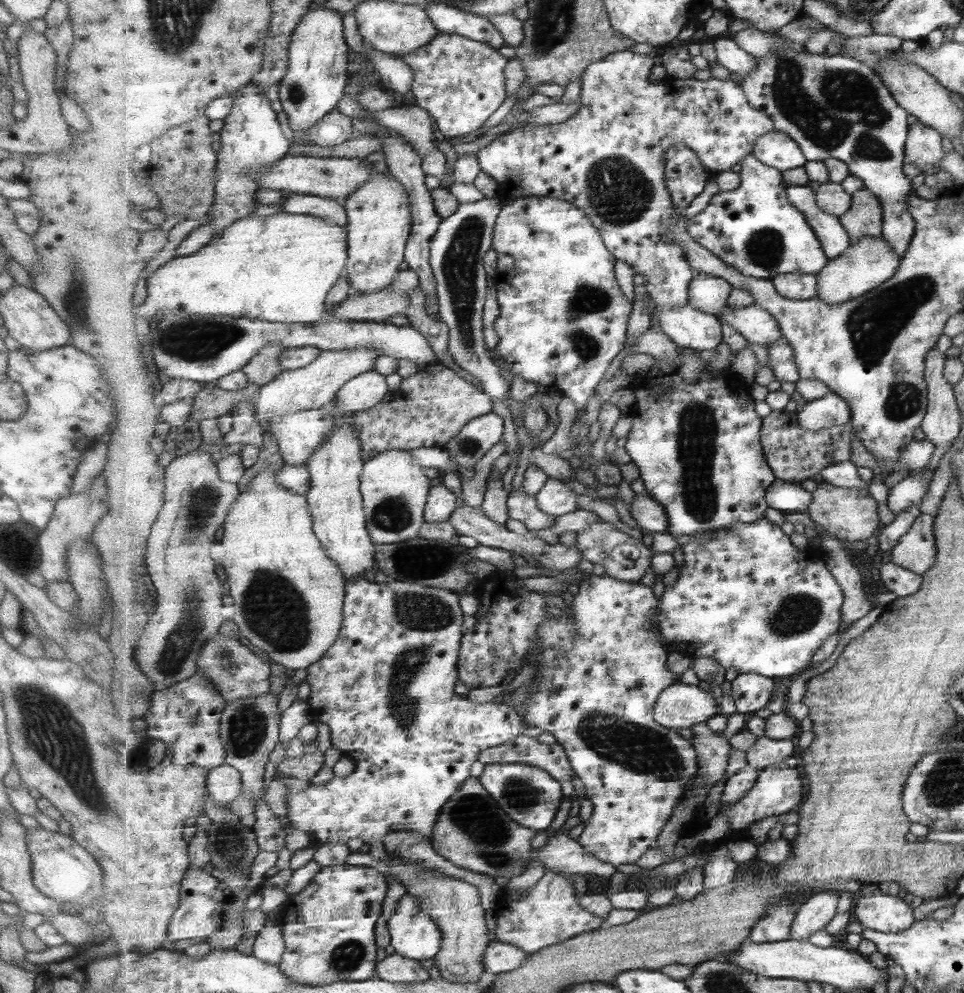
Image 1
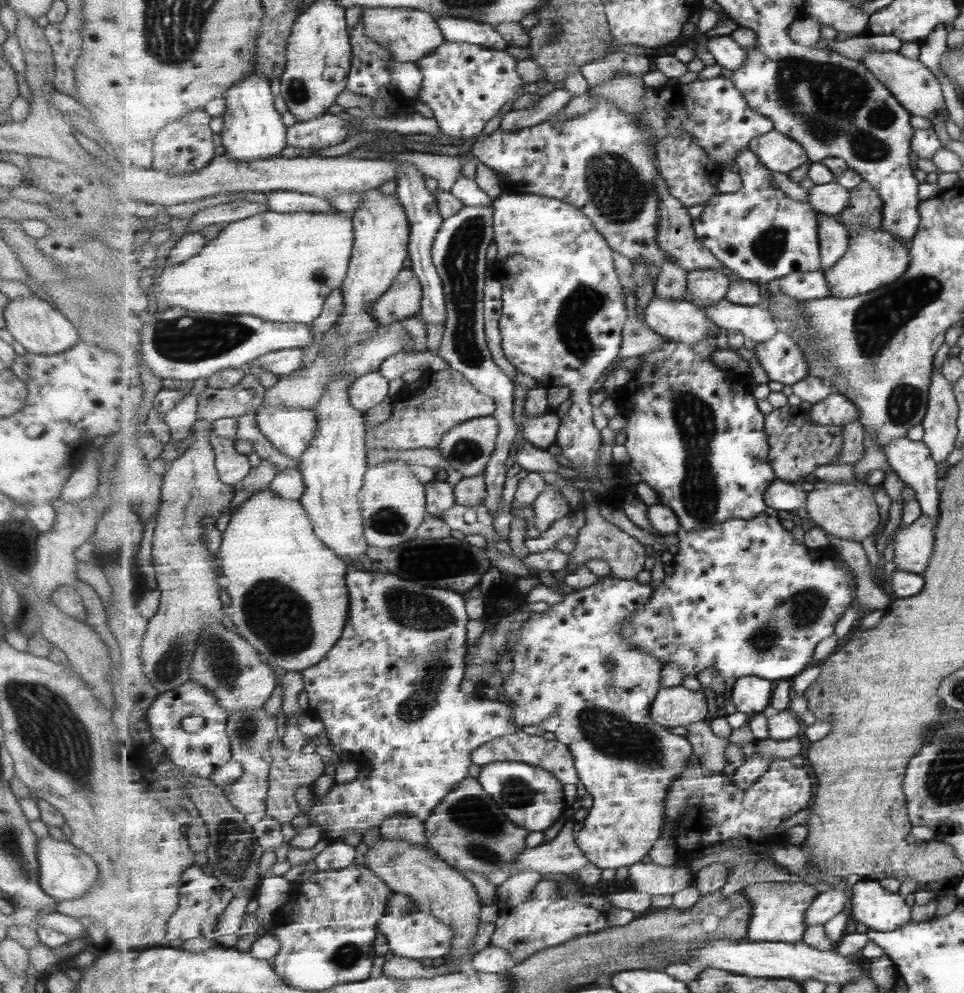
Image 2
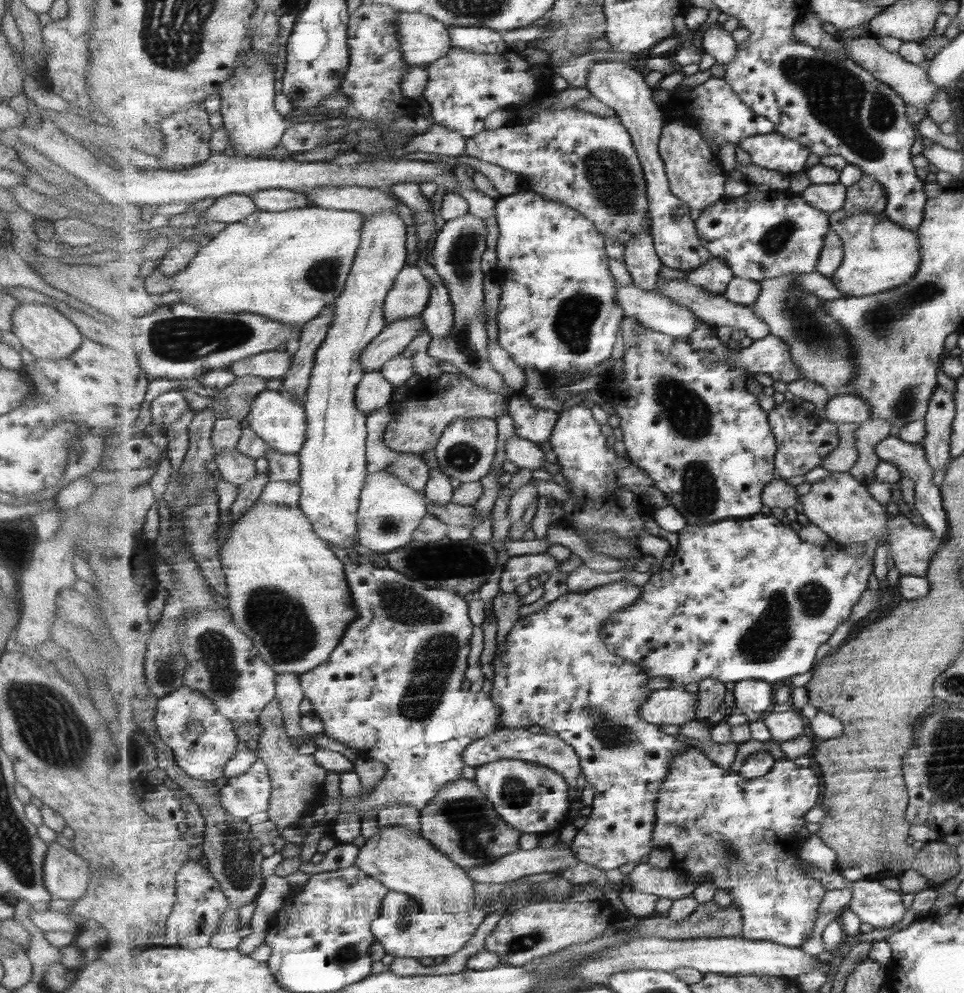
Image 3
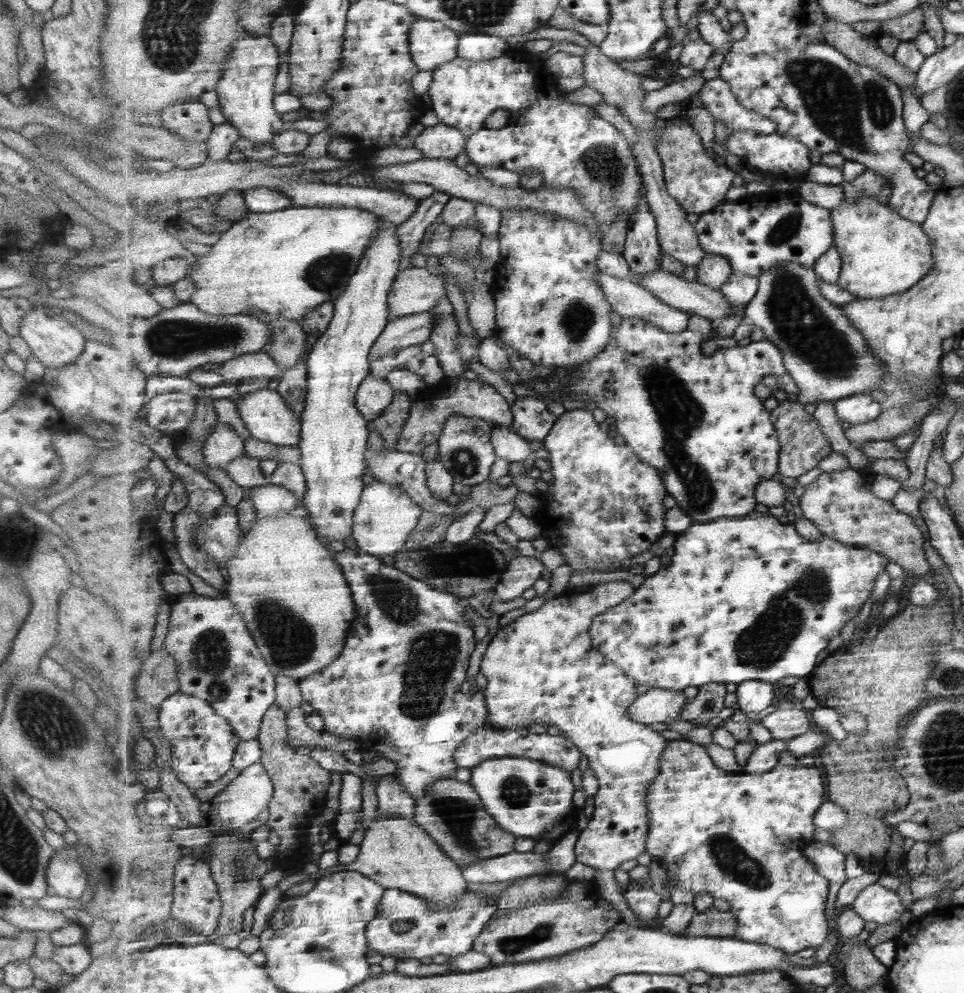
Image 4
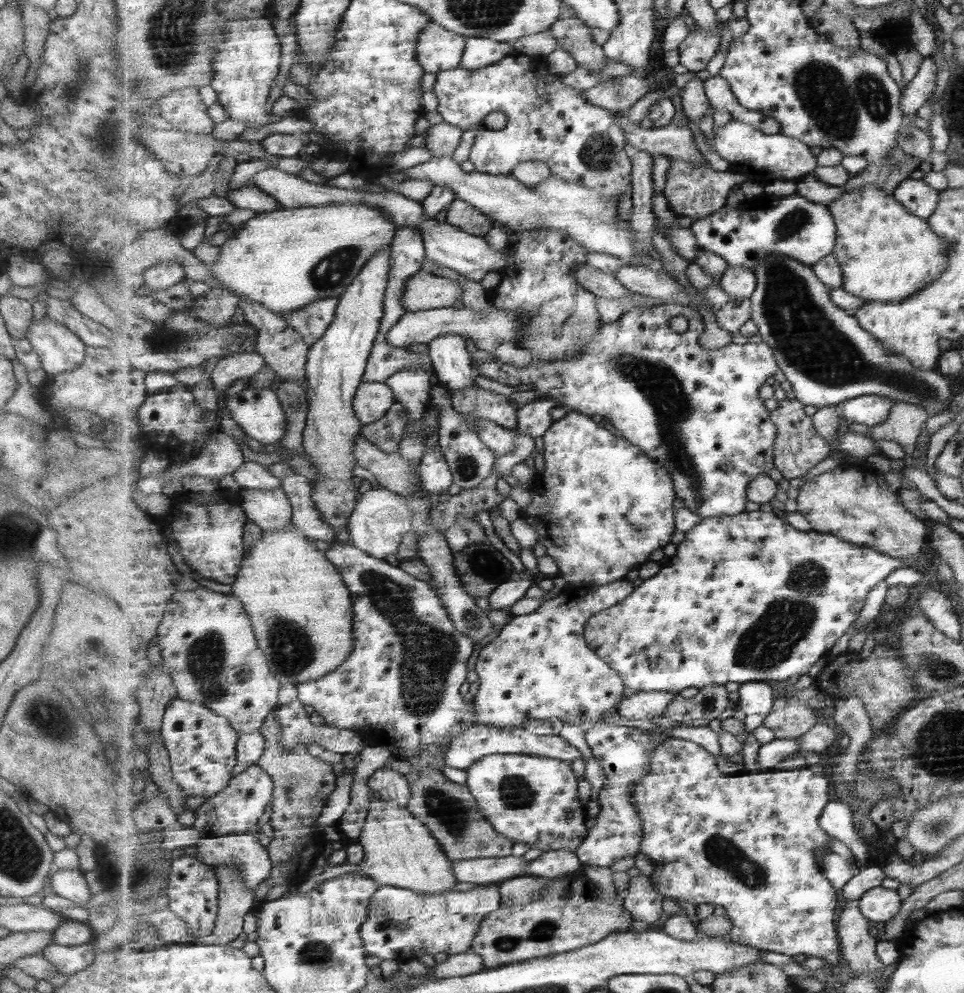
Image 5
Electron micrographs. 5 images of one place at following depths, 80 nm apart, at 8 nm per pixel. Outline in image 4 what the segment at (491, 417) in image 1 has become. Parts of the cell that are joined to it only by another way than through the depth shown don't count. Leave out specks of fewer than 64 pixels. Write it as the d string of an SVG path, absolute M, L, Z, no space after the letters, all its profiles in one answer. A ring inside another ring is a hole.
M457 415L447 421L438 441L440 451L438 457L451 472L454 481L460 482L465 489L481 484L491 476L493 466L498 460L496 446L492 441L496 427L488 420L477 417L469 418L465 415Z

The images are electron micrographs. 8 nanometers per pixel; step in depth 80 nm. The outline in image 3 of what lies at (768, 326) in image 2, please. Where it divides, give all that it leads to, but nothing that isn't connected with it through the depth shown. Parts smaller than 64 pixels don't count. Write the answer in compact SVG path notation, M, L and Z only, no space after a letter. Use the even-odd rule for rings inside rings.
M663 279L658 282L658 288L658 292L667 295L669 298L675 300L675 302L688 306L703 323L713 325L715 328L731 327L731 329L741 329L745 331L746 335L751 338L753 342L762 340L771 335L769 324L765 324L763 319L755 314L753 306L748 307L735 304L734 302L731 302L726 295L711 294L710 292L703 290L700 286L691 284L686 279Z

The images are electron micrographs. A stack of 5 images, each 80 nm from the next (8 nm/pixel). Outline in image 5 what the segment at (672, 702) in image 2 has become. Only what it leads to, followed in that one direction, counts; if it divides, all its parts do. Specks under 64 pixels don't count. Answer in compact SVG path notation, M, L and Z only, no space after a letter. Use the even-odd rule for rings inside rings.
M639 691L626 697L620 704L619 714L629 720L648 720L664 716L678 693L663 691Z

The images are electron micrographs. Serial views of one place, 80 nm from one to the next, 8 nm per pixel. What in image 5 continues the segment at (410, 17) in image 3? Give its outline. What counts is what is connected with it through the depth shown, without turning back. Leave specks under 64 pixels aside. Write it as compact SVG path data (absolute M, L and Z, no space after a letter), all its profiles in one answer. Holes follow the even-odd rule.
M431 21L418 36L417 58L426 73L437 74L461 66L468 37Z

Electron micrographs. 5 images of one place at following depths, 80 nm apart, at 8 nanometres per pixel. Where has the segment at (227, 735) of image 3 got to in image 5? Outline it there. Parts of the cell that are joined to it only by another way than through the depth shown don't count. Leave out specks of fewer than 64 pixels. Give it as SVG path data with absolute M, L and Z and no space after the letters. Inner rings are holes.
M177 697L167 706L161 734L170 752L174 777L187 796L205 798L206 803L230 783L231 770L238 763L240 734L228 718L217 714L205 703Z

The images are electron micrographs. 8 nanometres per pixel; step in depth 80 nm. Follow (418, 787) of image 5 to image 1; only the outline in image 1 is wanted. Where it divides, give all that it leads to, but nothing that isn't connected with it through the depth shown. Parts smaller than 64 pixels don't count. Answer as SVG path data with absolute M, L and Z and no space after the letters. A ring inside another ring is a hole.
M471 777L441 810L433 831L433 847L445 860L478 874L513 879L527 873L535 850L531 848L537 830L520 826L500 807L480 778Z

